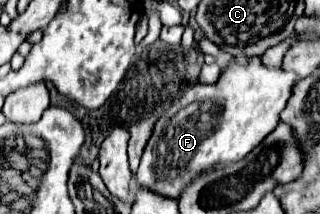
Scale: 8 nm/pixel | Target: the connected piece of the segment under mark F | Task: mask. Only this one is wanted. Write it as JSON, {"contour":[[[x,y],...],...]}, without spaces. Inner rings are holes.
{"contour":[[[250,57],[246,63],[230,59],[216,83],[194,85],[158,119],[136,173],[138,185],[178,197],[194,175],[218,163],[244,159],[276,129],[296,83],[292,71],[270,69],[260,57]]]}

